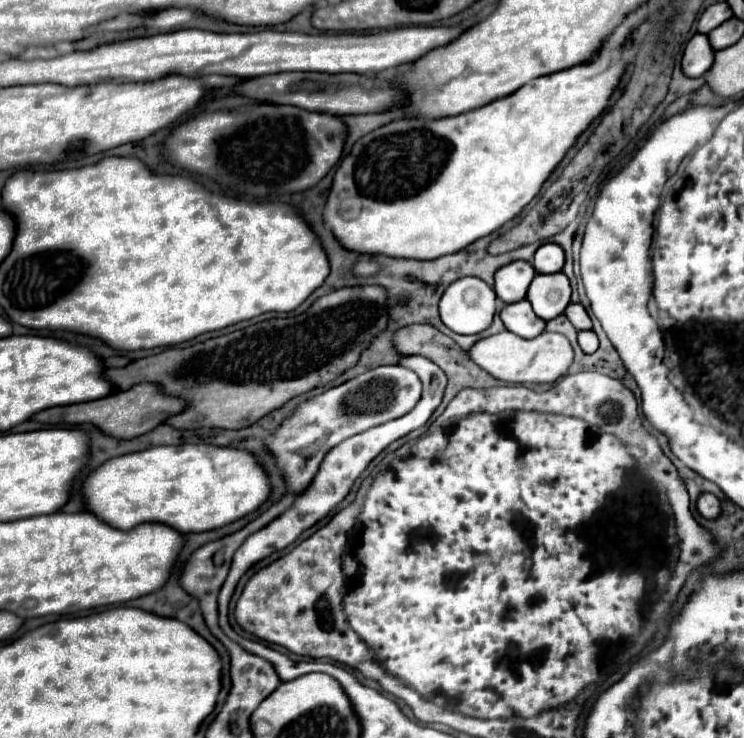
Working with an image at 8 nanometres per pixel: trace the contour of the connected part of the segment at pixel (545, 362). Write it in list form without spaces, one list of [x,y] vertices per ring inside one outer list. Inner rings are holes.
[[[508,330],[478,340],[468,350],[468,356],[474,364],[478,364],[490,376],[504,380],[504,382],[512,382],[512,384],[528,384],[528,382],[552,384],[560,376],[566,374],[568,366],[574,360],[572,346],[570,346],[568,338],[562,334],[542,332],[540,336],[536,336],[532,340],[524,340],[524,338],[520,338]]]

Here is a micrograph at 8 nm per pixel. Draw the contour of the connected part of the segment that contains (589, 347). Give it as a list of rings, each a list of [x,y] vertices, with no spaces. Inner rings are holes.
[[[582,330],[578,334],[578,344],[580,344],[584,354],[592,354],[592,352],[598,350],[598,338],[596,338],[596,334],[592,330],[586,330],[586,332]]]

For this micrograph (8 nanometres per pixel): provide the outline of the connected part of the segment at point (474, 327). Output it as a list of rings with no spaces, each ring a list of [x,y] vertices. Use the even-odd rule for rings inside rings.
[[[460,278],[452,282],[440,298],[440,318],[456,334],[478,334],[492,324],[496,312],[496,292],[480,278]]]

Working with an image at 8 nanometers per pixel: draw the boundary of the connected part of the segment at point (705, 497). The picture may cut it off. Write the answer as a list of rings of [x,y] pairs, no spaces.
[[[700,494],[696,500],[696,508],[704,518],[716,518],[720,514],[720,506],[718,506],[718,498],[714,494]]]

